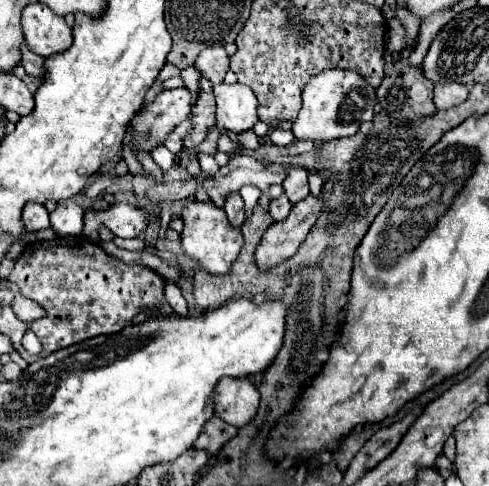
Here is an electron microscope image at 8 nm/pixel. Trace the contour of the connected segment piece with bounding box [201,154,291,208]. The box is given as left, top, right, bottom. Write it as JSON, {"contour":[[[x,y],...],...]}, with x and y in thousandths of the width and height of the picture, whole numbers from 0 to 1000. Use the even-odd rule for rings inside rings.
{"contour":[[[485,317],[468,329],[464,342],[448,346],[448,354],[431,366],[411,352],[419,366],[417,389],[427,407],[450,428],[458,426],[466,397],[489,393],[501,381],[521,381],[534,391],[534,424],[550,424],[550,383],[575,379],[587,362],[595,337],[534,337],[513,321]]]}

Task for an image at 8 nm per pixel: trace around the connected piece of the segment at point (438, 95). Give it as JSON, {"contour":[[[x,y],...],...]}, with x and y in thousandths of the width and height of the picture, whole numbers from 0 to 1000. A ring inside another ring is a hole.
{"contour":[[[890,173],[885,210],[894,226],[914,226],[951,210],[955,198],[959,198],[959,185],[947,173]]]}

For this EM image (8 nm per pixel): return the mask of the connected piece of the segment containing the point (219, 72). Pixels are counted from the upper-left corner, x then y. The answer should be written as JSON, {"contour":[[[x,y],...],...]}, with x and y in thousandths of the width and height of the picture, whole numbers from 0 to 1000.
{"contour":[[[431,95],[411,107],[399,140],[436,173],[452,173],[468,144],[468,115],[456,95]]]}

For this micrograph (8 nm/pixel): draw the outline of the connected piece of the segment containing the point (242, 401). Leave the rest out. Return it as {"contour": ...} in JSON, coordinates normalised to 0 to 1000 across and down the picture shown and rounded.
{"contour":[[[452,778],[436,807],[440,852],[472,877],[501,877],[526,852],[530,807],[509,778]]]}

